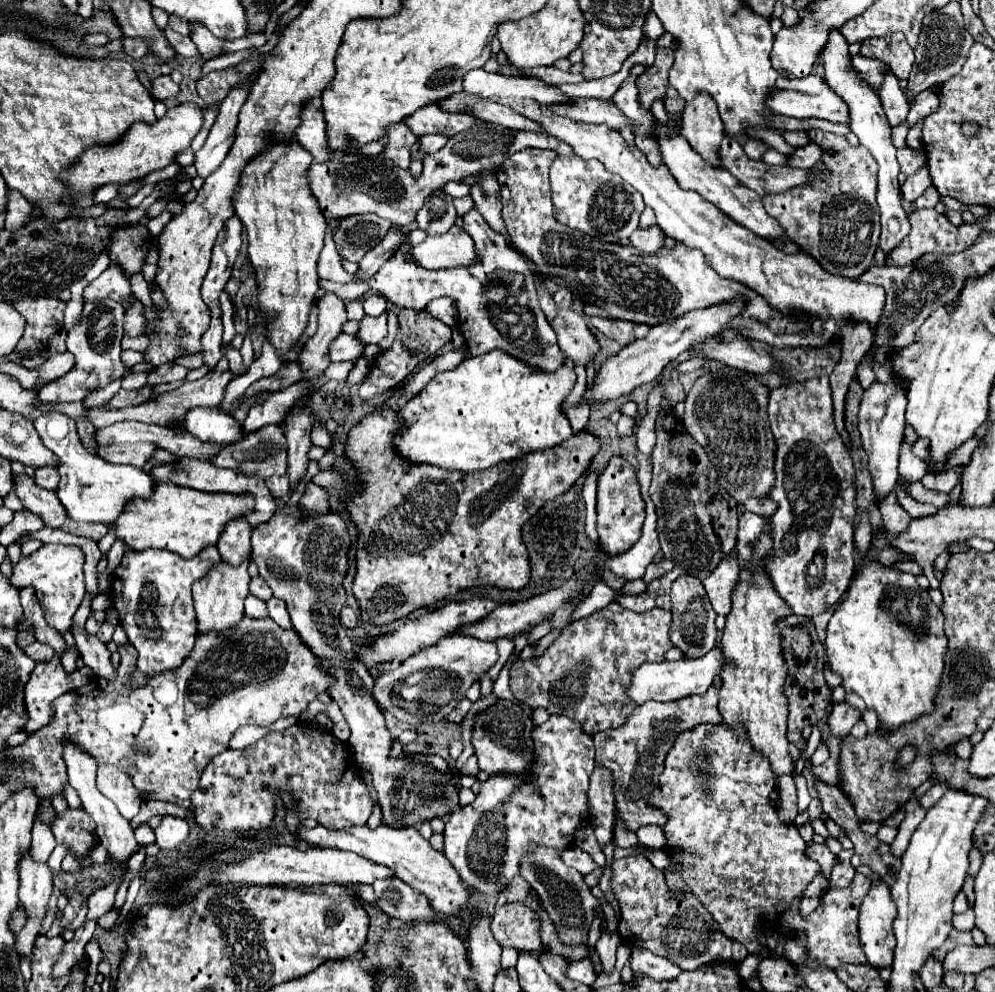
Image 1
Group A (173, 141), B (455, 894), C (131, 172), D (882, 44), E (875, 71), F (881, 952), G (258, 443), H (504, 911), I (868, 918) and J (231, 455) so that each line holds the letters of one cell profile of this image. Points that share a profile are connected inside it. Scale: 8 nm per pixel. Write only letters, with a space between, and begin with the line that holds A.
A C
B
D
E
F I
G J
H

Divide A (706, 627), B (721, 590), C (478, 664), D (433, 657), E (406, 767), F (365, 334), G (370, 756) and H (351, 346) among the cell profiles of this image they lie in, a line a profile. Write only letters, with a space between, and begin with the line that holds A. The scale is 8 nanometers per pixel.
A
B
C D
E G
F
H

